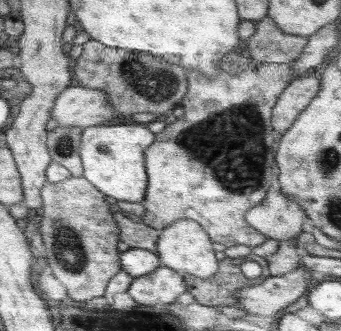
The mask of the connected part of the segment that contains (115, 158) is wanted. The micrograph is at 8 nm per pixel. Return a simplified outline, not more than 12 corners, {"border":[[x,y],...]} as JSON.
{"border":[[146,124],[81,134],[83,177],[105,196],[142,202]]}

